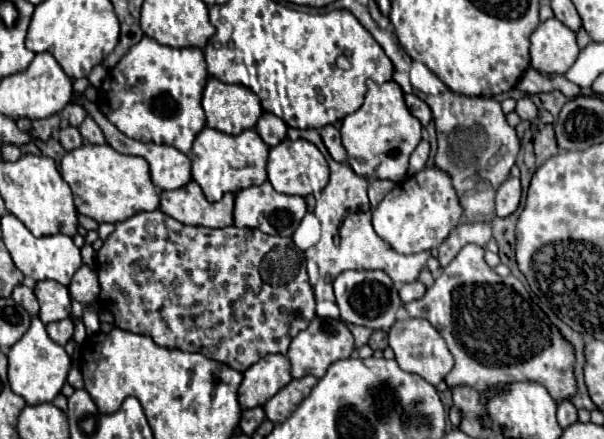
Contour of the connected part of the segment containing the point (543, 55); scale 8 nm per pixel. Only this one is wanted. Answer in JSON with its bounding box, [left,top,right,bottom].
[531,18,579,74]

